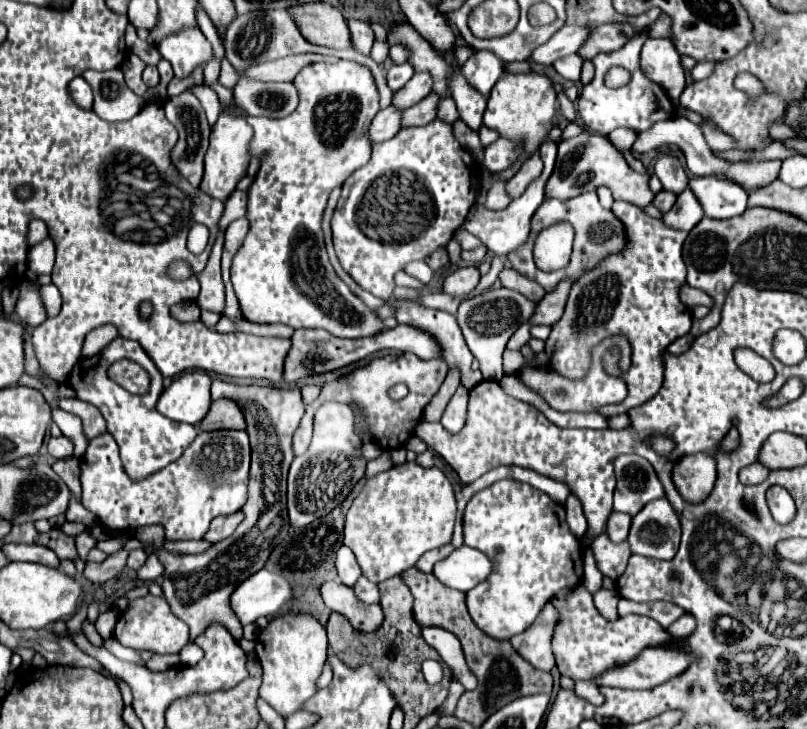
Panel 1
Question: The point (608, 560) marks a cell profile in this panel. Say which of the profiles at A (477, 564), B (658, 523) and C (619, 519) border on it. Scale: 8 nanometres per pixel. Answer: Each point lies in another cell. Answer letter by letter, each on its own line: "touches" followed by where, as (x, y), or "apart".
A: apart
B: touches (629, 546)
C: touches (611, 539)

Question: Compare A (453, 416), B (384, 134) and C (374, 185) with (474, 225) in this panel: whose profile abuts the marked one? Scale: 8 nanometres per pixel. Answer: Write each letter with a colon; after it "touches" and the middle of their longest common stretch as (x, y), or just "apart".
A: apart
B: apart
C: touches (468, 212)

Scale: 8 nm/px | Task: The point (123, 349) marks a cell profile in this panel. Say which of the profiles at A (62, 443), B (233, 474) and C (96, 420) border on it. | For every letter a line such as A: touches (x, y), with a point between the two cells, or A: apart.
A: apart
B: touches (154, 472)
C: touches (97, 408)

